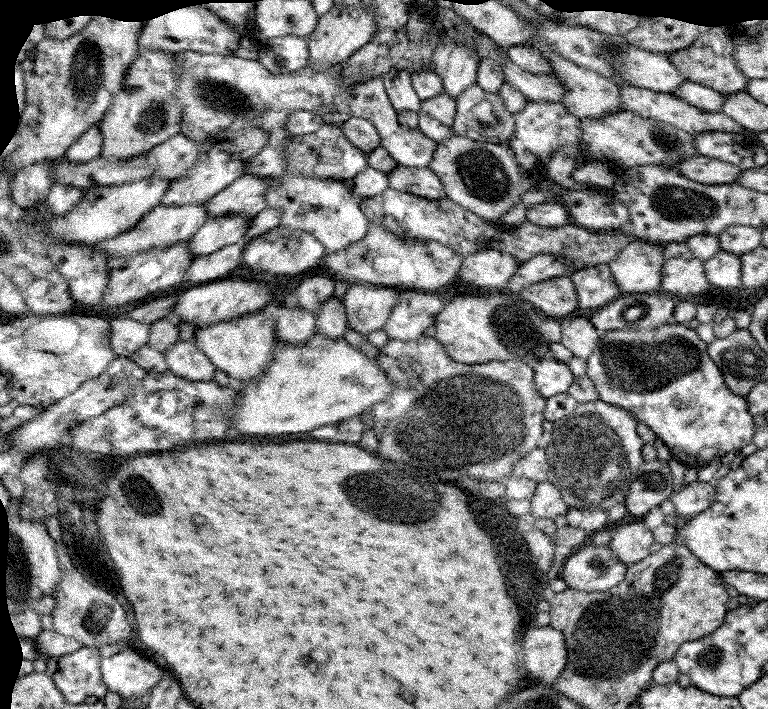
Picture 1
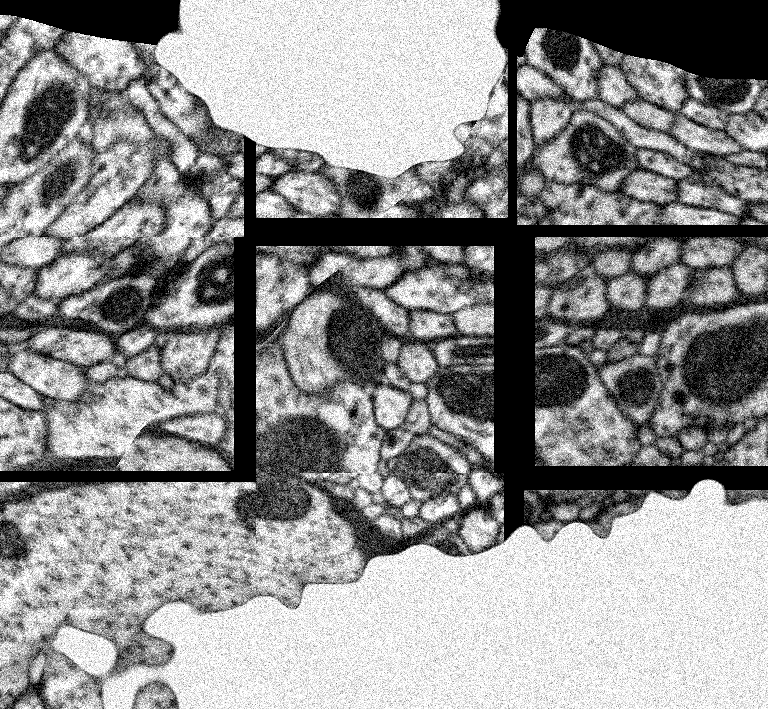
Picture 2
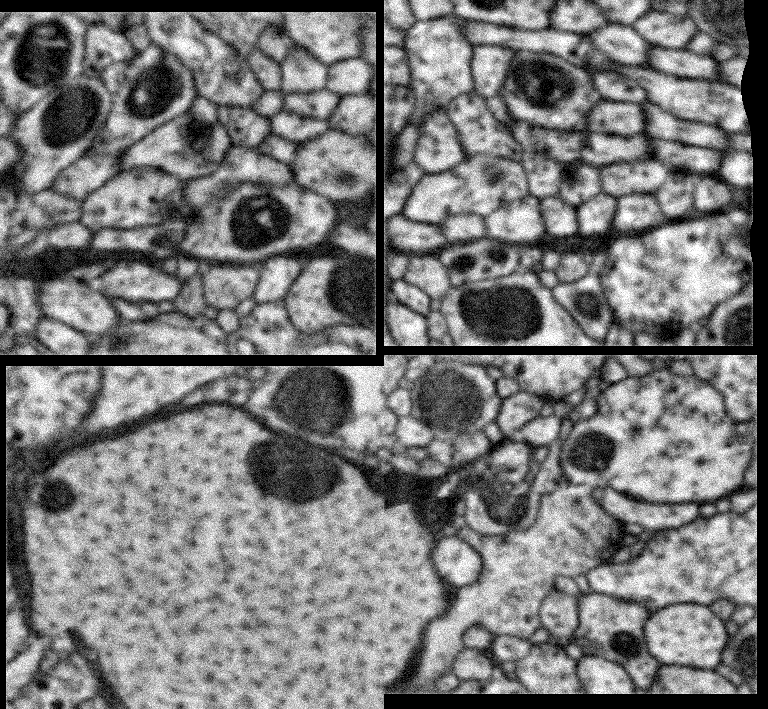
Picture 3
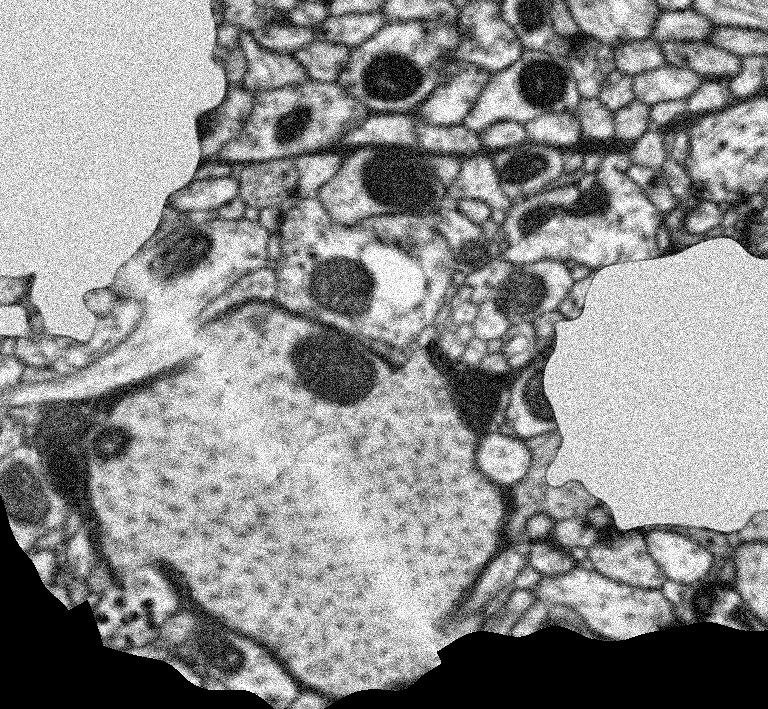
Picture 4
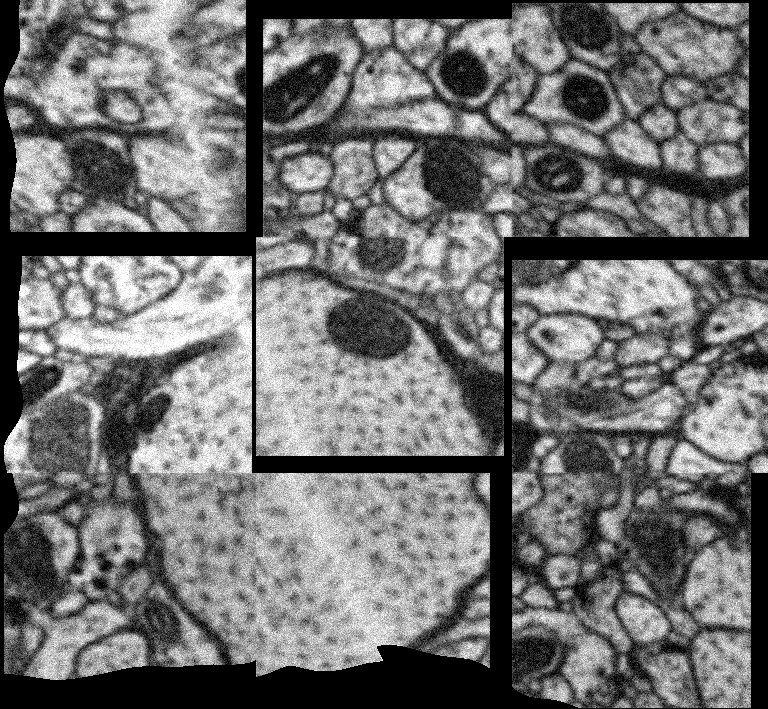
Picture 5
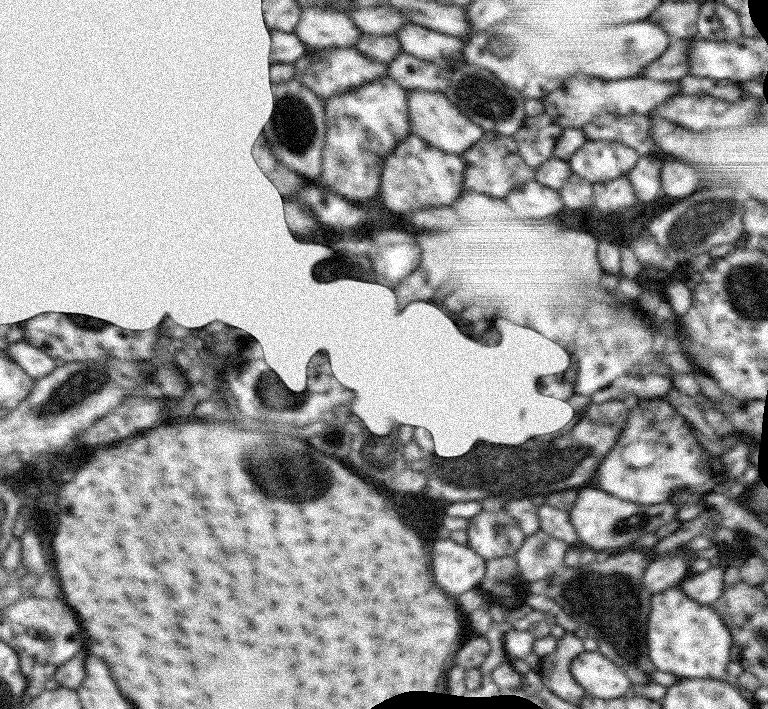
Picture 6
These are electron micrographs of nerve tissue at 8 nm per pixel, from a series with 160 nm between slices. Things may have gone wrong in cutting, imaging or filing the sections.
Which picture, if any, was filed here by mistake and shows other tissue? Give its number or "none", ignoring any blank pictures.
none

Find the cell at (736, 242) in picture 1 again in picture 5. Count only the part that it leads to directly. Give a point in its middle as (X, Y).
(658, 124)

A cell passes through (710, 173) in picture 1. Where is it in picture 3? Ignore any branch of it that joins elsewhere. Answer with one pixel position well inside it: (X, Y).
(613, 119)

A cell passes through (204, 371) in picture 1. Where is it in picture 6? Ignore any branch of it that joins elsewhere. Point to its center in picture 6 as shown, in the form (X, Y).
(37, 363)

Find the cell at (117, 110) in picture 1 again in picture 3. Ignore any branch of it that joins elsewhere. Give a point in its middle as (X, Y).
(42, 47)

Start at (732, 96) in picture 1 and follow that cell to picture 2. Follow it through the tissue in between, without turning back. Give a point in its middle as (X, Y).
(715, 142)

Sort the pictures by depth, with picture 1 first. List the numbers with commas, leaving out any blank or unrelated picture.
1, 2, 3, 4, 5, 6

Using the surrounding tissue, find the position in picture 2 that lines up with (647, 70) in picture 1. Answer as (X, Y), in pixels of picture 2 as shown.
(592, 77)

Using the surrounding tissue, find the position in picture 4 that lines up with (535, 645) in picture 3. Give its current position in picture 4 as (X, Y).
(604, 530)

